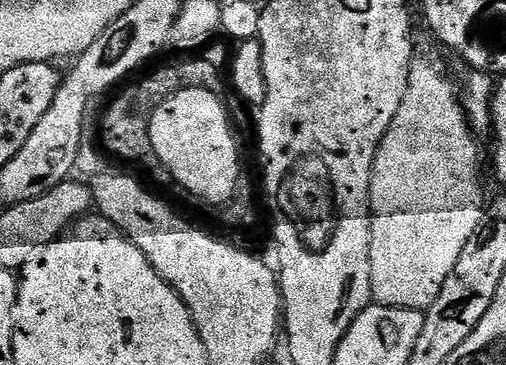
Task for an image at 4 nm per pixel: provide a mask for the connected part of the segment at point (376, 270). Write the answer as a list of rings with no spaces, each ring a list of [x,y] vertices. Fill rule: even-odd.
[[[420,55],[411,62],[409,86],[405,94],[405,102],[401,102],[401,110],[397,110],[397,118],[389,126],[385,138],[380,142],[375,155],[375,172],[371,176],[371,294],[378,303],[389,308],[417,308],[425,310],[441,294],[441,286],[449,274],[453,274],[453,266],[457,266],[457,258],[461,258],[461,250],[473,238],[483,220],[483,188],[479,185],[479,144],[476,133],[472,132],[463,109],[460,89],[447,77],[443,64],[431,56]]]

